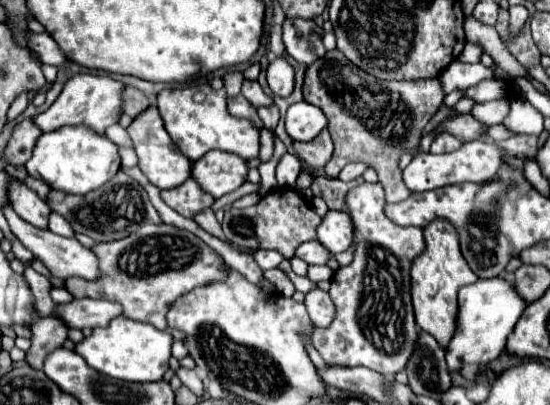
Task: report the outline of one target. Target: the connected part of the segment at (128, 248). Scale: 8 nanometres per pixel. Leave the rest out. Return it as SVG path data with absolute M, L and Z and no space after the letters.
M144 224L138 232L116 240L96 244L92 248L102 264L102 280L86 282L80 278L66 280L66 288L76 296L108 298L124 306L124 316L150 322L156 328L166 328L168 306L186 292L208 286L212 282L224 282L228 268L224 258L210 248L196 234L168 226L168 224Z

